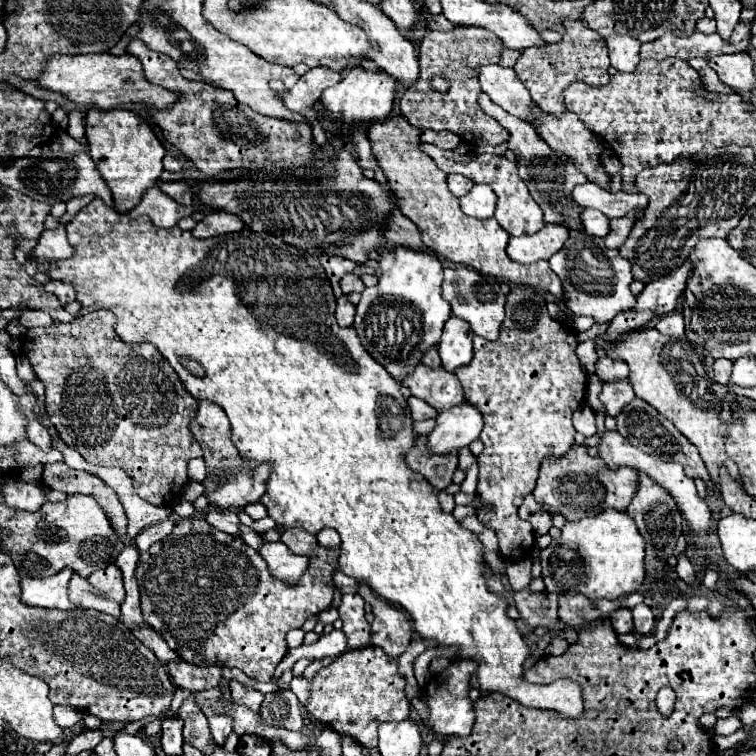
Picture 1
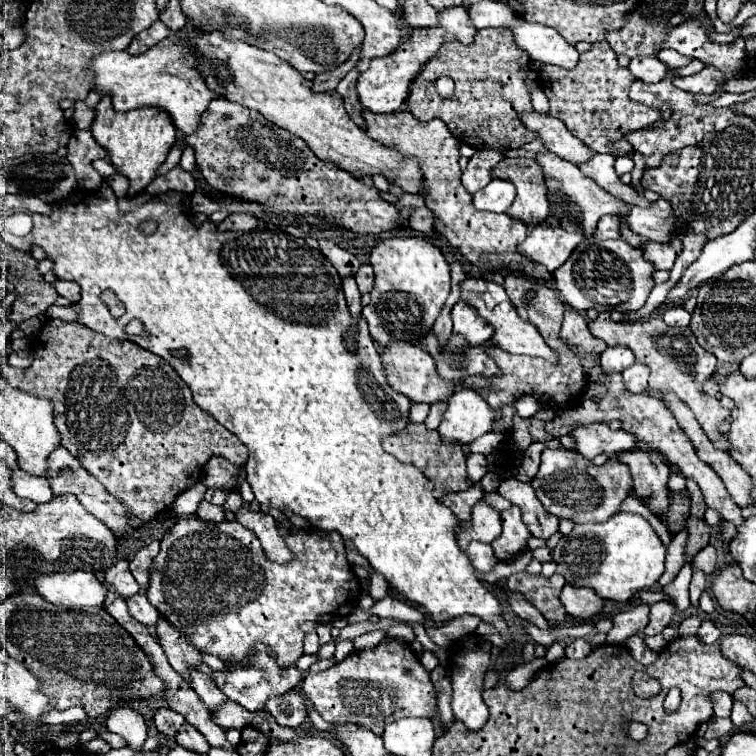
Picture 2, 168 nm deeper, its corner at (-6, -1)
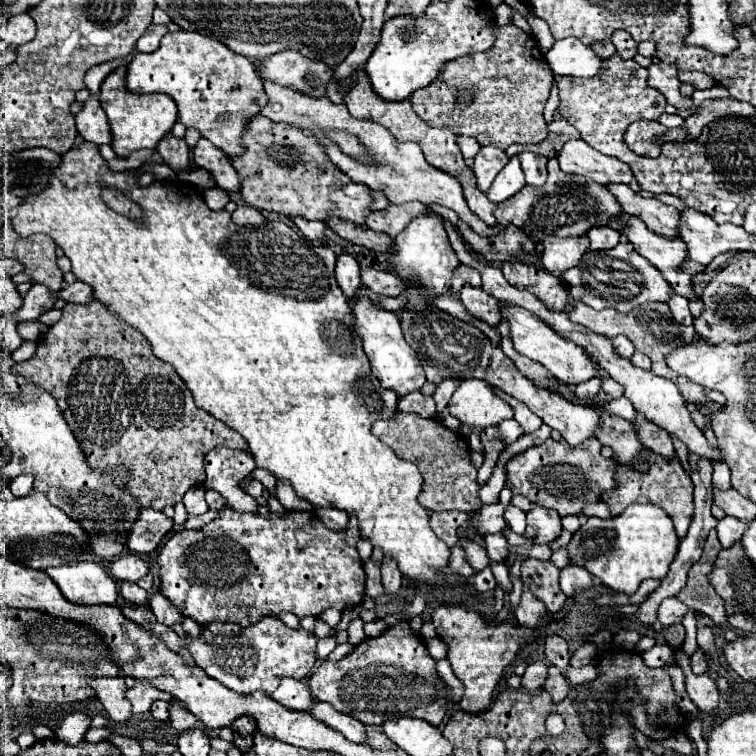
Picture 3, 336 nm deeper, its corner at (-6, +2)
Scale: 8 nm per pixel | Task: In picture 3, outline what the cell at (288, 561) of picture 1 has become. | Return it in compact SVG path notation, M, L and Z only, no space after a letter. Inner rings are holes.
M216 446L206 454L206 488L220 492L226 504L238 512L256 512L258 504L252 496L238 488L238 482L248 478L256 462L248 450L232 450Z

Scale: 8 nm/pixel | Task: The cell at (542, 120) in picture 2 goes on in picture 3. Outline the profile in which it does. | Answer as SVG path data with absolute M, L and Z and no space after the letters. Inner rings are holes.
M568 140L558 156L560 170L570 174L582 174L600 184L630 184L634 174L628 164L600 154L584 140Z

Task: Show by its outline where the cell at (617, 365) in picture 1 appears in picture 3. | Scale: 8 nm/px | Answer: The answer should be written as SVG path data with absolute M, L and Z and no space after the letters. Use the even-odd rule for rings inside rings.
M616 336L616 338L612 338L612 344L614 344L616 352L618 352L620 356L624 356L624 358L630 358L630 356L634 354L634 344L632 344L626 336Z

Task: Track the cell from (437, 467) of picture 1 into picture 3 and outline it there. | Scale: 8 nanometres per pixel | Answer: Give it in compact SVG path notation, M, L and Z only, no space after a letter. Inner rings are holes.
M396 412L390 420L376 420L372 424L372 434L388 444L402 460L414 462L418 466L424 478L418 502L426 510L460 510L468 514L480 510L480 484L476 482L476 468L470 462L470 446L464 436L454 434L434 418L422 418L418 414L406 412Z

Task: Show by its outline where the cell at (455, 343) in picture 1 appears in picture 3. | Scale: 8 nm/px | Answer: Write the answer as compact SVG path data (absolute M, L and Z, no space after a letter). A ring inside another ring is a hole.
M464 284L462 292L460 292L460 300L472 316L480 318L482 322L486 322L490 326L498 326L498 322L500 322L500 302L494 296L490 296L482 288L474 288L470 284Z

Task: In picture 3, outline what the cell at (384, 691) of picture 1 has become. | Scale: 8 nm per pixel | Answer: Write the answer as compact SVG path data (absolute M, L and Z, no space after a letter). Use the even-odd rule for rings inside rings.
M402 620L386 628L382 636L362 640L342 660L324 660L312 672L308 684L316 700L328 702L364 724L382 726L390 718L416 716L440 726L446 716L448 688L436 674L434 658L428 654L424 640L412 632L408 620Z

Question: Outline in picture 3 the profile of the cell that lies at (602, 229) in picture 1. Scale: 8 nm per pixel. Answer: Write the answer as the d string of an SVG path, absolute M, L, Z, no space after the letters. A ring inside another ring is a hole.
M592 228L588 232L590 238L590 250L610 250L620 242L620 232L614 228Z

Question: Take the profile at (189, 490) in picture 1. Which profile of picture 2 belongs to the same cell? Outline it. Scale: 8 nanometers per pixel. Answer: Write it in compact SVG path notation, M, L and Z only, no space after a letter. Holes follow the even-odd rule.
M200 501L200 505L198 505L198 509L196 509L196 515L200 517L200 519L204 519L204 521L226 521L226 517L224 517L224 509L222 507L218 507L218 505L212 505L212 503L208 503L208 501Z

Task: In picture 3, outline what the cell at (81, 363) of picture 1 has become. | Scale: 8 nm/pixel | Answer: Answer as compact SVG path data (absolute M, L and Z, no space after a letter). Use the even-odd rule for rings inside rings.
M92 300L88 304L66 304L62 318L50 326L44 338L38 340L36 354L22 364L16 364L14 370L46 388L56 398L92 468L106 470L124 464L132 470L126 488L144 508L162 510L182 502L188 488L206 480L204 456L212 448L248 448L246 440L236 430L196 408L186 384L180 376L176 376L176 370L168 362L154 356L146 336L112 314L104 304L100 304L100 300Z

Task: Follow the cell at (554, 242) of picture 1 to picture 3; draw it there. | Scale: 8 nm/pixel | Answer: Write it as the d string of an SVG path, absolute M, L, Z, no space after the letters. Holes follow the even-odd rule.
M578 236L578 238L550 238L550 240L542 242L542 244L544 244L542 264L554 276L560 276L568 268L580 264L584 252L590 246L588 236Z

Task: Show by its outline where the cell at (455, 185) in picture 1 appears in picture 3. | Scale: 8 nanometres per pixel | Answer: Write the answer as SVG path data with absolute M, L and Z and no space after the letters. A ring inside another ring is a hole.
M484 146L474 158L474 174L478 180L478 188L486 194L492 186L492 180L498 176L498 172L508 164L508 156L504 150L496 146Z

